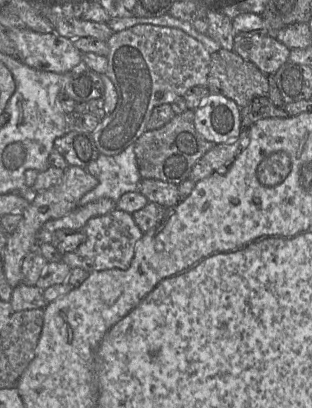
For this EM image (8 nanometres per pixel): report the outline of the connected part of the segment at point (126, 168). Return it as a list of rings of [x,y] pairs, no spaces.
[[[133,143],[113,156],[100,153],[96,160],[85,167],[97,178],[98,184],[79,200],[78,206],[84,206],[100,198],[109,198],[118,202],[123,194],[139,189],[142,177],[134,149]]]

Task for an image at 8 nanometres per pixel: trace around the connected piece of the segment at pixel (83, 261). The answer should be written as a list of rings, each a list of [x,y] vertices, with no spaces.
[[[118,208],[90,218],[79,231],[84,232],[85,241],[76,250],[63,254],[61,261],[70,268],[82,268],[89,273],[111,268],[127,269],[134,257],[137,243],[144,234],[133,215]]]

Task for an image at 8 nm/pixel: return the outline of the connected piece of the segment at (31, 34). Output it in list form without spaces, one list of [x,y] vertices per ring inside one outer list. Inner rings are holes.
[[[11,28],[6,29],[6,31],[15,45],[17,58],[31,68],[40,71],[66,73],[82,66],[82,53],[74,46],[72,39],[63,37],[54,31],[39,33],[25,28]]]

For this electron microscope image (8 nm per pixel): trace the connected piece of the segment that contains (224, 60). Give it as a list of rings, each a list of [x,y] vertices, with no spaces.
[[[220,48],[210,56],[207,88],[232,99],[242,108],[257,97],[268,97],[268,78],[233,50]]]

